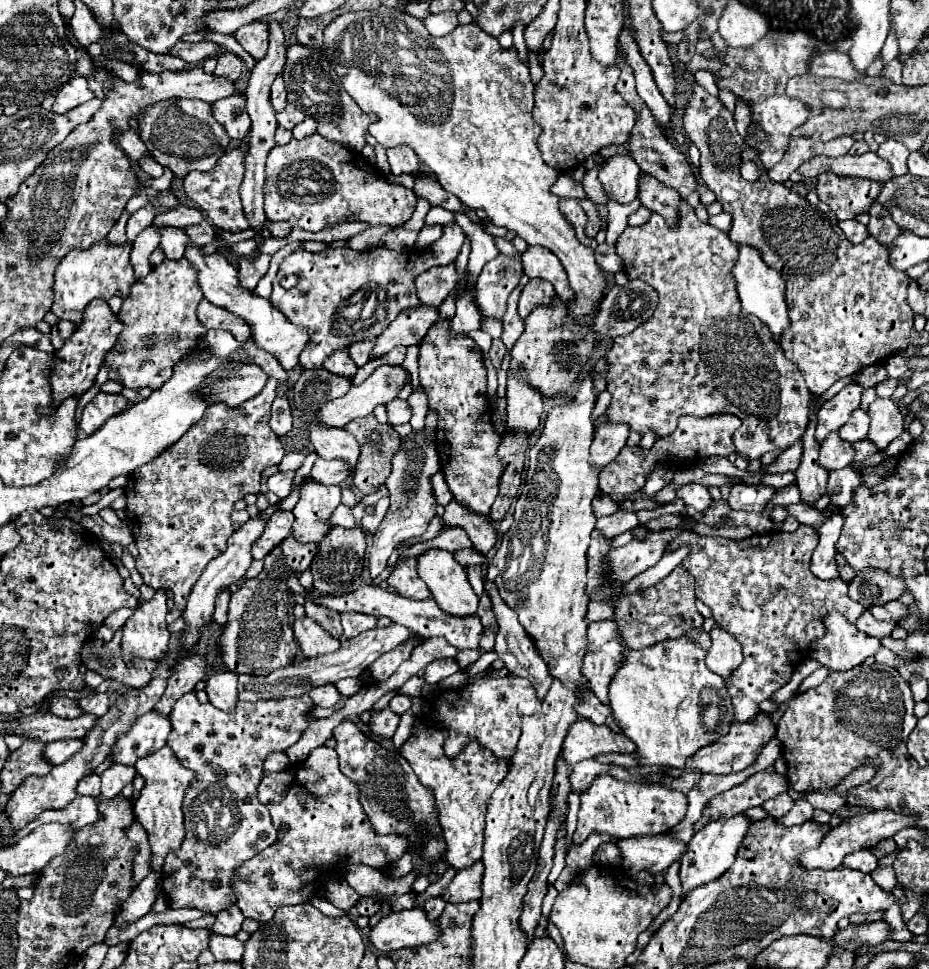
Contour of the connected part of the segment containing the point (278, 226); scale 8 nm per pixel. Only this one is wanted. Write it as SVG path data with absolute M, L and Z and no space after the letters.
M267 220L265 226L271 230L271 234L273 234L275 238L283 238L283 236L287 236L289 230L291 230L291 226L289 226L287 222L269 222L269 220Z

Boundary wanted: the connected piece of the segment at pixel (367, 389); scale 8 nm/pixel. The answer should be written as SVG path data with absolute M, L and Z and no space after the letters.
M379 366L379 368L375 368L375 372L363 384L351 386L351 390L345 396L323 404L319 408L319 412L315 414L315 420L329 426L329 428L345 428L351 420L371 414L375 406L387 404L393 398L397 398L397 392L403 388L405 380L407 380L407 376L405 376L405 370L401 366Z

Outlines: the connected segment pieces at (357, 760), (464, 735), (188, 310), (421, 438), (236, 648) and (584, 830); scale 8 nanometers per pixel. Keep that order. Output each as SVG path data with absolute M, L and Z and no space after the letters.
M343 720L335 730L333 738L337 740L335 752L339 754L339 766L341 772L353 780L361 790L361 804L371 820L371 826L377 834L401 834L409 840L413 850L417 848L417 838L421 836L421 822L425 824L425 830L429 830L427 844L423 848L423 860L425 862L437 862L443 854L443 840L435 836L433 828L439 828L435 824L435 804L429 788L425 788L415 772L411 770L409 762L397 752L387 750L381 744L367 738L357 724L351 720Z
M507 676L507 678L479 678L459 690L437 690L431 696L421 696L423 710L417 720L427 726L447 730L445 738L445 756L457 758L459 752L469 742L479 742L483 748L489 748L495 758L511 763L521 734L521 724L526 716L539 712L541 702L535 696L535 688L527 678Z
M165 260L163 264L159 264L159 268L153 268L145 278L137 280L131 288L131 300L123 302L119 320L123 322L123 330L119 332L119 338L115 342L115 346L107 352L105 356L105 364L109 366L109 380L115 380L127 388L139 390L139 388L151 388L151 390L159 390L173 374L173 368L179 362L195 362L195 360L207 360L207 356L211 356L209 350L203 348L201 336L205 336L207 328L197 320L197 306L203 300L203 292L199 288L199 280L197 280L197 272L195 268L189 264L189 260Z
M425 428L401 438L401 446L391 458L391 474L385 480L391 506L379 526L379 532L373 536L373 546L371 546L371 556L369 556L371 578L377 578L381 570L387 568L387 560L399 542L407 540L409 536L419 538L427 530L431 518L437 514L435 512L437 502L433 496L433 486L431 486L431 478L435 472L439 472L437 444L433 438L425 436Z
M289 536L263 560L263 572L257 578L247 580L241 590L231 594L229 622L223 630L223 636L217 638L221 660L229 672L267 676L269 672L283 668L295 660L297 642L289 626L289 608L293 594L289 592L285 582L291 572L301 574L303 570L307 570L315 552L317 544L299 544L293 536Z
M595 776L593 784L581 794L579 822L573 834L573 844L581 844L591 832L605 832L611 836L653 836L665 834L677 826L687 814L687 796L663 784L619 782L611 776Z

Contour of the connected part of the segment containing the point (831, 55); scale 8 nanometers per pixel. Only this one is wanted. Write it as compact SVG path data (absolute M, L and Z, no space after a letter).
M817 52L815 60L811 60L811 74L815 76L835 76L845 82L855 82L857 78L861 80L865 72L855 70L847 54L841 52Z

